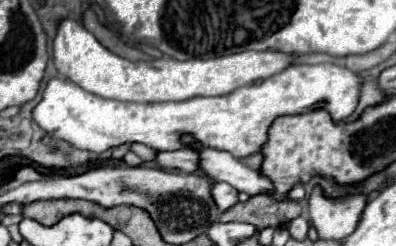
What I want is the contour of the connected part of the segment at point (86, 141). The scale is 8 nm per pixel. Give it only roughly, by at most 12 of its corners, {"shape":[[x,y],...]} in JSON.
{"shape":[[290,65],[224,97],[124,103],[54,77],[48,135],[104,153],[142,143],[242,159],[280,115],[356,111],[362,77]]}

